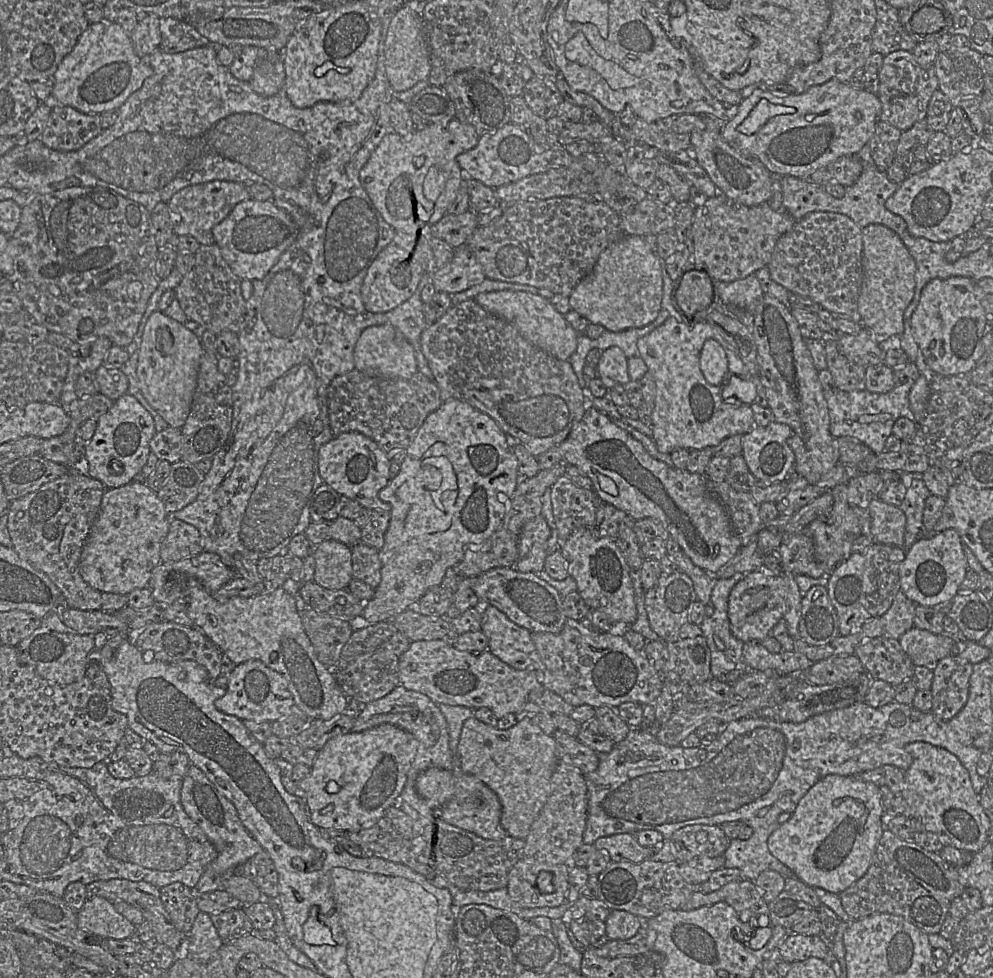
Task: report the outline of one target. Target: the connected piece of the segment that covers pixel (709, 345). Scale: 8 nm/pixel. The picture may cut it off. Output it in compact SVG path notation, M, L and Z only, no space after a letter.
M708 339L701 350L701 361L707 380L723 385L731 375L731 356L726 345L719 339Z

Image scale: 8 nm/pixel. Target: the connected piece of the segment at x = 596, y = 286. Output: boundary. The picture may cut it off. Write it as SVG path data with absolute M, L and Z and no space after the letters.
M628 233L616 239L603 253L591 274L580 283L570 299L573 310L590 323L603 327L606 332L622 332L641 328L654 322L659 316L665 297L665 280L662 261L643 238Z

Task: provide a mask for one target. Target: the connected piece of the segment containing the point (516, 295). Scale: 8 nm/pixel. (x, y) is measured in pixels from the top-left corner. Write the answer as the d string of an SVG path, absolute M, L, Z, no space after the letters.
M506 290L491 292L477 298L489 312L512 325L531 344L549 356L566 362L576 354L580 335L575 331L566 315L562 314L550 300L528 291Z

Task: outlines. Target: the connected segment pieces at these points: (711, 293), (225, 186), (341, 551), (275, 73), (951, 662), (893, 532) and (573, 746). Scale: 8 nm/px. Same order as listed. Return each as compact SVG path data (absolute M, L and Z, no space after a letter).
M691 271L678 288L678 305L688 314L705 315L715 301L715 282L705 271Z
M215 182L186 188L168 202L173 232L179 236L192 236L201 244L214 244L214 227L225 220L238 203L247 199L250 199L248 184Z
M337 539L315 545L315 580L333 588L350 588L355 575L354 547Z
M258 51L250 82L260 95L268 96L283 88L281 51Z
M955 656L935 665L929 686L929 712L940 721L947 721L955 716L966 701L971 675L972 667Z
M875 497L866 507L866 519L873 544L900 547L904 543L906 523L898 507Z
M561 732L551 736L559 748L560 757L569 760L585 774L593 773L600 766L601 754L592 750L579 739L568 737Z

